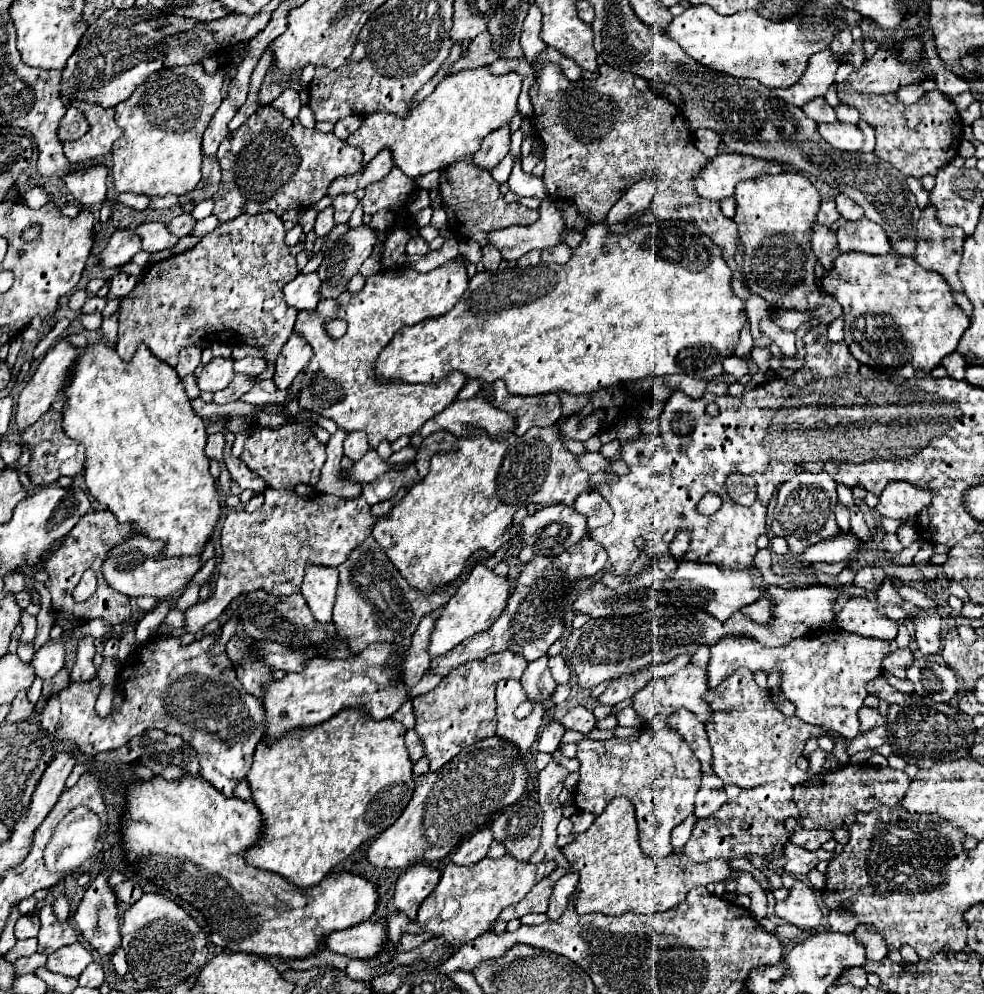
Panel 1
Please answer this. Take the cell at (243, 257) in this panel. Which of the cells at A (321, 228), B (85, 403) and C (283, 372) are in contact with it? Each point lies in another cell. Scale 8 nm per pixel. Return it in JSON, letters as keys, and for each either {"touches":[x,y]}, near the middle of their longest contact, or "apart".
{"A":"apart","B":{"touches":[137,351]},"C":{"touches":[282,347]}}

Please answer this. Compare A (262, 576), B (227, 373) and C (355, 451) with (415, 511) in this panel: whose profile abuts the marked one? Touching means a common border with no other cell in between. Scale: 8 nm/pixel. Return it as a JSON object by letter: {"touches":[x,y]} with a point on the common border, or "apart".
{"A":{"touches":[371,526]},"B":"apart","C":"apart"}

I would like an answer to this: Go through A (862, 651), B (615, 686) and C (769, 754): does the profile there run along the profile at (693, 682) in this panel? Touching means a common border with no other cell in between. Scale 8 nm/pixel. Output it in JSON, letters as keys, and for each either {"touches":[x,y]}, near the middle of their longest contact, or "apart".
{"A":{"touches":[706,678]},"B":{"touches":[643,687]},"C":{"touches":[708,705]}}

